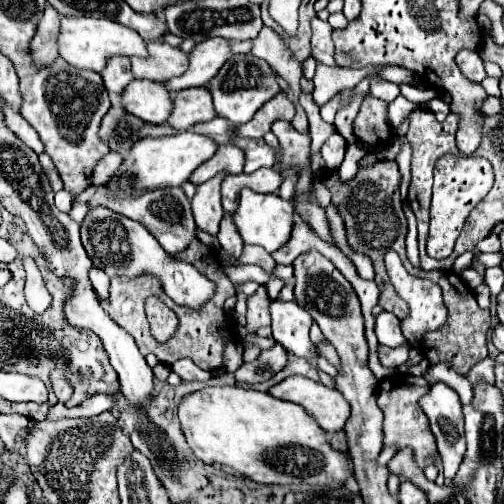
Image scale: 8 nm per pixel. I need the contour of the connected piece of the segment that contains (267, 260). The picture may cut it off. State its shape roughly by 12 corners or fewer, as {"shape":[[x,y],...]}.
{"shape":[[244,245],[240,265],[260,265],[274,271],[274,259],[256,245]]}

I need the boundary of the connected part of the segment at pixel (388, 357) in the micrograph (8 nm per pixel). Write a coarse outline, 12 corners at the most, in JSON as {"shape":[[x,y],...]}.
{"shape":[[378,345],[382,367],[400,367],[408,359],[408,345],[396,349]]}

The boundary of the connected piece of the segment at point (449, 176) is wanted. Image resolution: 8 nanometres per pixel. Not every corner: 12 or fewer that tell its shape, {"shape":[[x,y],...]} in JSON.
{"shape":[[444,155],[434,169],[428,255],[452,253],[488,195],[492,165]]}

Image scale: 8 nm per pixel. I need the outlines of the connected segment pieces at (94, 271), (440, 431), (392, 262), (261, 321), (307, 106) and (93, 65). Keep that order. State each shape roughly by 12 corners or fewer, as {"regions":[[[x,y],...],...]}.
{"regions":[[[92,265],[90,281],[100,297],[108,299],[108,275]],[[434,383],[420,399],[430,419],[444,477],[464,457],[464,417],[458,393]],[[386,253],[394,289],[410,305],[402,333],[412,347],[448,318],[442,291]],[[266,287],[248,297],[248,325],[270,325]],[[300,93],[300,105],[310,121],[312,155],[334,133],[324,123],[310,93]],[[62,17],[60,55],[100,73],[112,55],[148,57],[112,19]]]}

